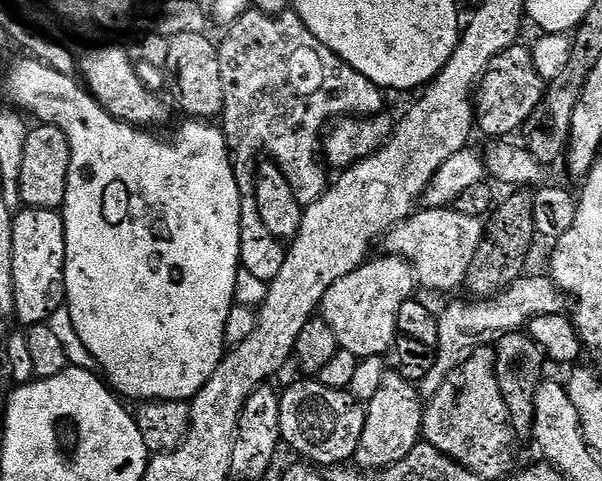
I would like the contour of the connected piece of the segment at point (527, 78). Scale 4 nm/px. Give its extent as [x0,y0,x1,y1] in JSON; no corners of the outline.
[475,42,547,138]

